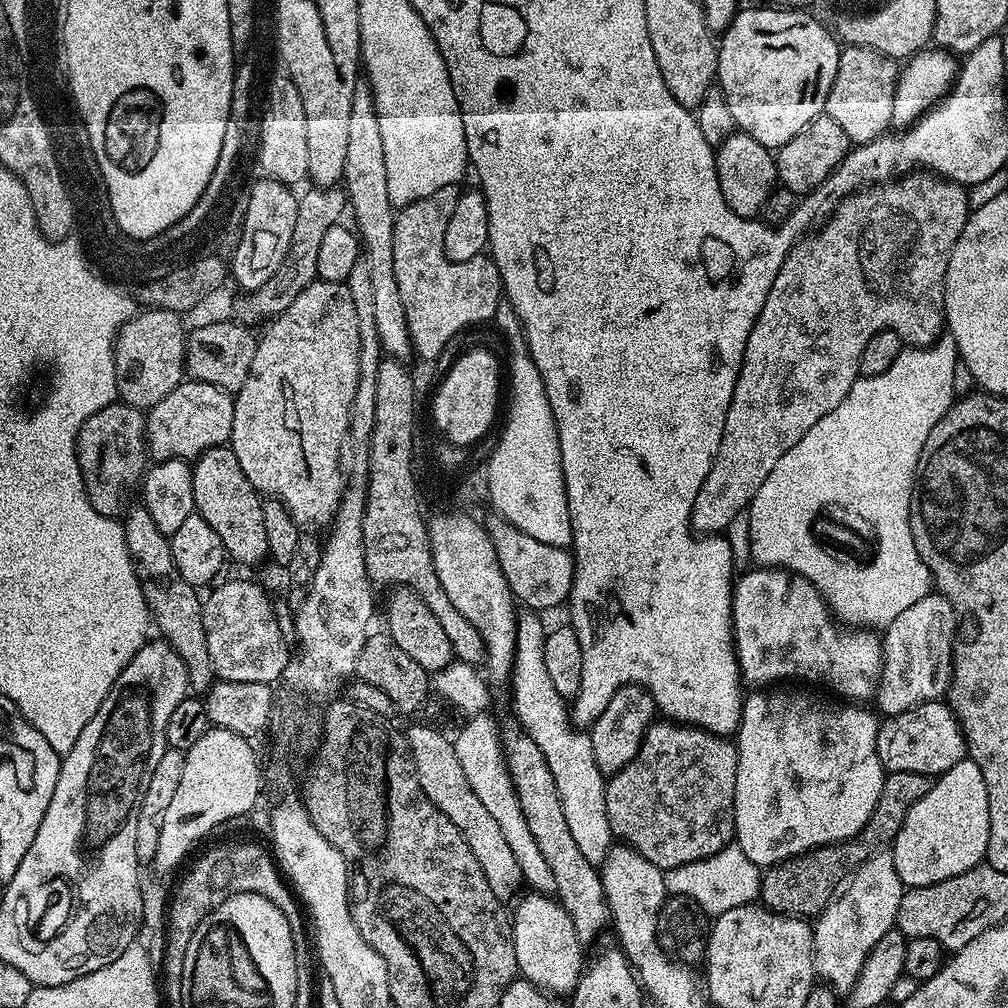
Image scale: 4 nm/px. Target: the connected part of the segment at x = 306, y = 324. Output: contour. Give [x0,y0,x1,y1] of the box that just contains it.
[230,278,360,534]

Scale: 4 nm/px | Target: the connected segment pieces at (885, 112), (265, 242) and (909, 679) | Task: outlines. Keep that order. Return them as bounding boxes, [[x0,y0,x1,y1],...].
[[825,47,897,145],[230,179,298,293],[874,594,952,717]]

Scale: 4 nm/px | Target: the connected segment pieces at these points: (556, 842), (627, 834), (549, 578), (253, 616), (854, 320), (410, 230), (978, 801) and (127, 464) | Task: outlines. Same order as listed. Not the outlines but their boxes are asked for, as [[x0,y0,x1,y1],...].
[[500,722,610,942],[604,718,738,870],[486,514,574,609],[201,580,290,684],[692,174,970,534],[392,185,502,360],[890,758,989,888],[76,402,150,517]]

